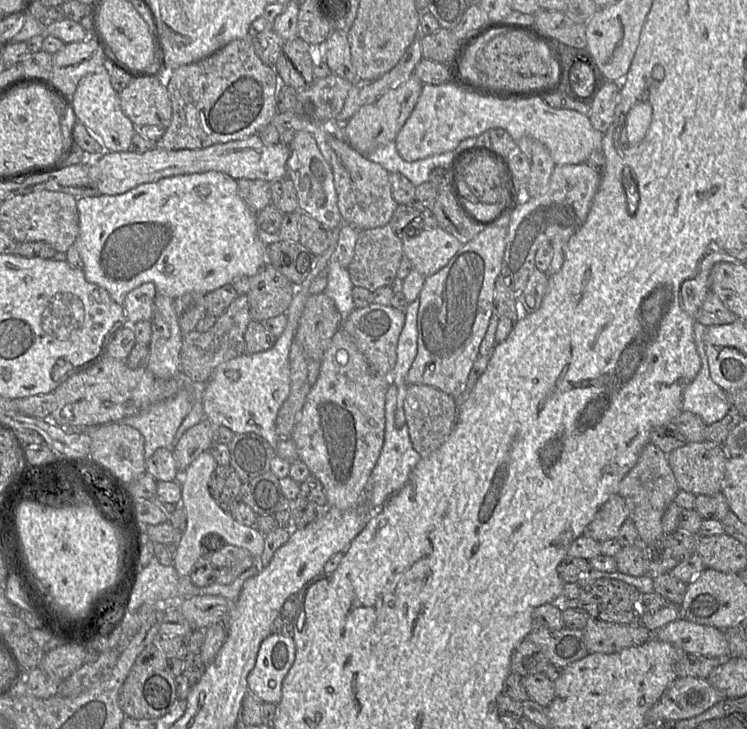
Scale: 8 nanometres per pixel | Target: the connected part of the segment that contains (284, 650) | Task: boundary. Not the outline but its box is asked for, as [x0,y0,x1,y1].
[248,633,295,704]

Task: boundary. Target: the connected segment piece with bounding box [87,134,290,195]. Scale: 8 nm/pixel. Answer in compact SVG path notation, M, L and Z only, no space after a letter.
M254 134L243 140L215 144L198 150L166 150L154 147L143 154L104 151L97 157L87 159L93 188L97 188L100 195L120 195L138 185L157 182L162 178L209 171L225 173L235 180L264 180L272 183L287 177L286 164L289 156L288 145L277 143L267 146L261 141L259 134Z

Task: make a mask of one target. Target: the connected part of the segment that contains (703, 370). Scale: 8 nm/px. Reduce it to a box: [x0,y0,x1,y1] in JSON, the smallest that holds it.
[681,324,731,425]

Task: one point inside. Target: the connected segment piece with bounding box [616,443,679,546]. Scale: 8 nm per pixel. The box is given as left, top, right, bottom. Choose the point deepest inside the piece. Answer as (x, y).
(649, 487)

